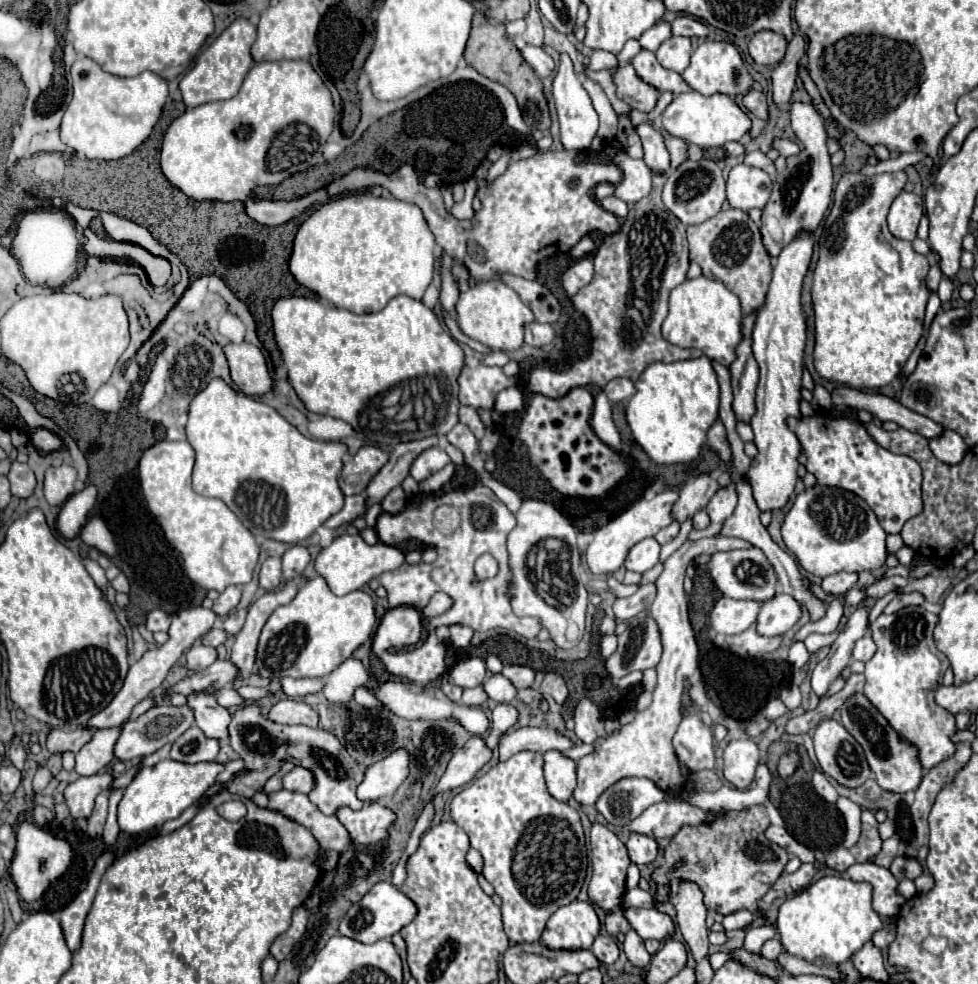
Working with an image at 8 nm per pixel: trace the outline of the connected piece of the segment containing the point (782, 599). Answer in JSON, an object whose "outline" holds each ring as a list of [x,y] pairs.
{"outline":[[[778,593],[772,601],[766,601],[758,613],[758,633],[766,637],[784,635],[790,627],[798,623],[802,615],[802,605],[788,597],[786,593]]]}

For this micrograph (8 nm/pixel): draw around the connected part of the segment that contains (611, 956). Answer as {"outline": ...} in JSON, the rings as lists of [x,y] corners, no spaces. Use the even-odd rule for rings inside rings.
{"outline":[[[598,935],[596,941],[594,941],[594,945],[592,945],[592,953],[598,957],[600,963],[612,965],[618,959],[620,949],[618,949],[616,941],[610,935]]]}

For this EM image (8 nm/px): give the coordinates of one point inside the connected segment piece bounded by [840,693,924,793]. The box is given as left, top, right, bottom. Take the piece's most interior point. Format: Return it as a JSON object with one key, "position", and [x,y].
{"position":[895,765]}

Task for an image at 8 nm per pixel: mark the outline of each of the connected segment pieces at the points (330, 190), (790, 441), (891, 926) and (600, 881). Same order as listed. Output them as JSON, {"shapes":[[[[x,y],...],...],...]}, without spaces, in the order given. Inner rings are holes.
{"shapes":[[[[538,151],[530,159],[512,161],[508,165],[508,171],[504,175],[496,177],[490,185],[486,185],[484,179],[476,179],[476,183],[478,183],[476,195],[478,195],[478,199],[482,199],[482,209],[474,215],[472,221],[460,221],[460,219],[452,217],[444,208],[441,193],[438,193],[436,189],[424,187],[424,183],[418,181],[418,175],[410,163],[404,163],[400,169],[396,169],[390,175],[382,173],[374,167],[356,167],[356,169],[348,171],[346,175],[330,181],[326,187],[312,191],[304,197],[292,199],[292,201],[264,201],[264,199],[250,197],[246,201],[246,213],[262,225],[282,225],[282,223],[294,219],[296,215],[300,215],[310,205],[324,203],[326,197],[334,199],[344,191],[358,191],[358,189],[366,189],[372,185],[382,185],[396,199],[406,201],[406,203],[414,203],[422,209],[422,213],[430,225],[430,231],[436,237],[436,243],[446,253],[452,253],[452,259],[456,263],[464,263],[464,267],[470,273],[470,279],[474,279],[474,281],[502,281],[504,273],[512,273],[512,275],[518,275],[524,279],[536,279],[536,267],[538,267],[540,259],[546,259],[546,257],[556,255],[556,253],[568,253],[584,235],[588,235],[592,231],[599,230],[605,235],[610,235],[620,229],[620,219],[614,213],[608,213],[596,201],[596,197],[590,193],[594,185],[586,183],[586,177],[582,175],[582,165],[576,163],[576,155],[578,155],[576,151]]],[[[810,233],[798,235],[790,245],[782,249],[774,263],[772,281],[764,299],[764,305],[758,311],[756,327],[752,333],[752,351],[760,365],[760,383],[756,389],[756,413],[750,421],[754,429],[754,443],[758,447],[758,455],[752,459],[752,465],[748,469],[750,485],[754,491],[754,499],[762,511],[770,509],[784,509],[790,495],[794,493],[796,481],[798,481],[798,455],[800,455],[800,441],[796,435],[788,429],[786,417],[800,417],[800,385],[802,385],[802,357],[804,357],[804,345],[806,345],[806,321],[802,315],[800,305],[800,291],[802,291],[802,279],[808,271],[812,257],[812,237]]],[[[886,921],[884,929],[880,929],[880,931],[874,933],[872,943],[874,943],[876,947],[884,949],[884,947],[888,947],[894,939],[896,939],[896,923],[894,923],[894,921]]],[[[602,823],[592,825],[590,845],[592,845],[594,873],[592,873],[592,879],[590,879],[590,885],[588,885],[588,895],[596,905],[600,905],[606,911],[606,929],[608,929],[610,935],[616,935],[618,931],[628,933],[632,927],[628,925],[628,919],[624,917],[624,909],[622,909],[622,897],[624,897],[624,891],[626,891],[626,871],[628,871],[628,865],[630,865],[630,857],[626,853],[626,847],[618,839],[618,835]]]]}

